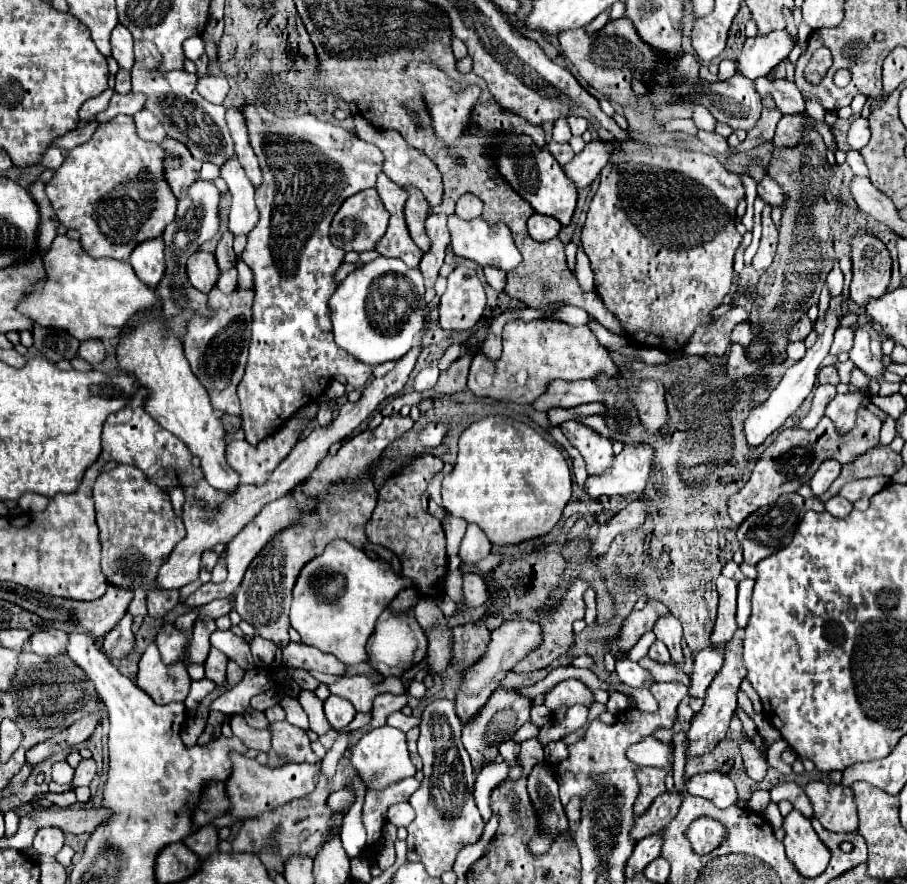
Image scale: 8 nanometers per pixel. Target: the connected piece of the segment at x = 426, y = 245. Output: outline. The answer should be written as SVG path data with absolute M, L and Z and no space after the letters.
M412 186L406 188L410 198L406 202L406 208L404 208L404 214L406 214L406 224L408 224L408 230L410 230L410 236L412 240L420 246L422 252L428 252L430 250L430 242L428 242L428 236L426 236L426 230L424 230L424 222L430 214L430 206L424 198L424 194Z

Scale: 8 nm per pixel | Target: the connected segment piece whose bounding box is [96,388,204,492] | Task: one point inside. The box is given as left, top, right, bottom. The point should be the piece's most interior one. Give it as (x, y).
(131, 436)

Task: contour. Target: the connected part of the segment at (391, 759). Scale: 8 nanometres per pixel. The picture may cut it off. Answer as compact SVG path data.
M382 726L382 728L376 728L376 730L364 734L362 740L354 746L350 762L358 768L358 774L366 780L370 790L386 788L392 782L398 782L398 780L404 780L404 778L416 774L416 766L410 762L410 756L408 756L406 736L404 736L404 732L400 732L392 726Z

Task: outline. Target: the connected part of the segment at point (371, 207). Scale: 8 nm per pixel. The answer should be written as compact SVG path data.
M364 190L354 196L350 196L340 210L336 212L332 226L330 226L330 242L344 252L364 252L374 250L376 242L384 236L388 228L388 210L384 208L380 196L376 190Z

